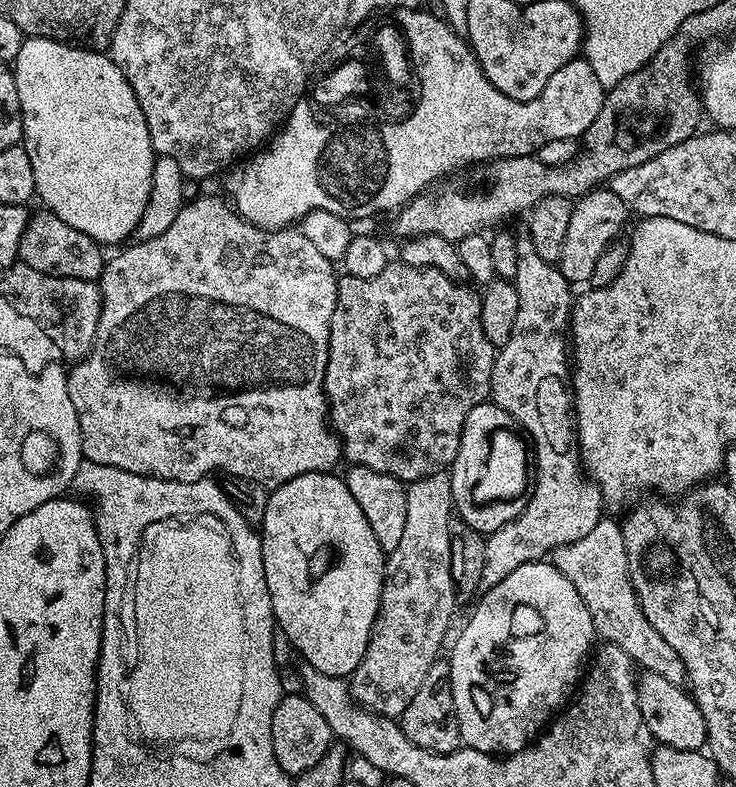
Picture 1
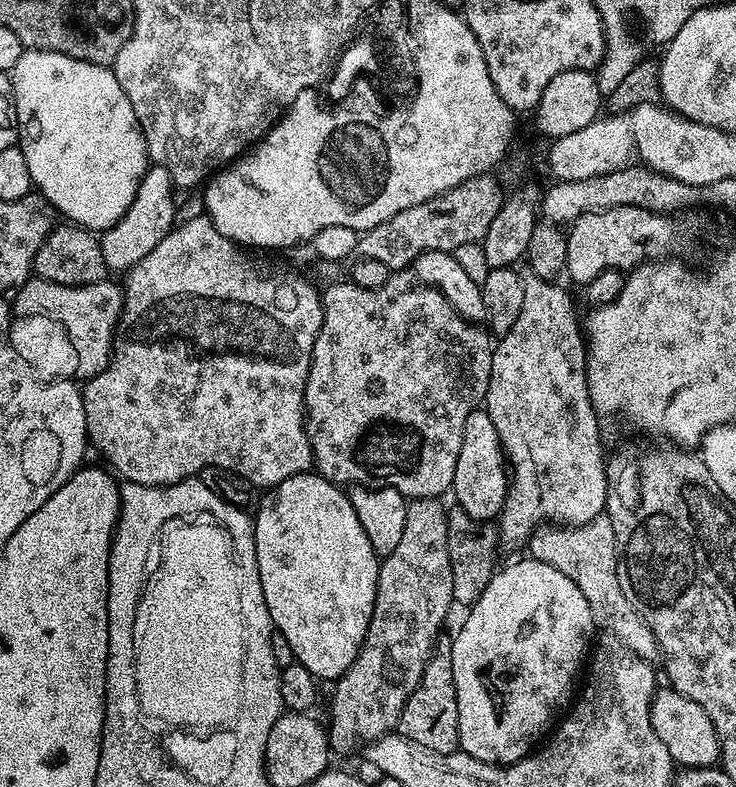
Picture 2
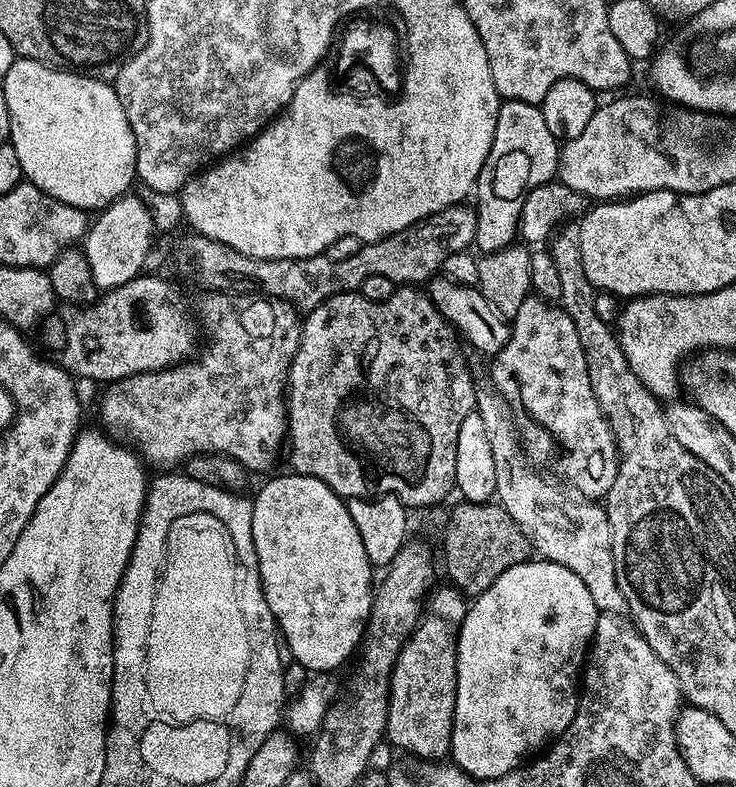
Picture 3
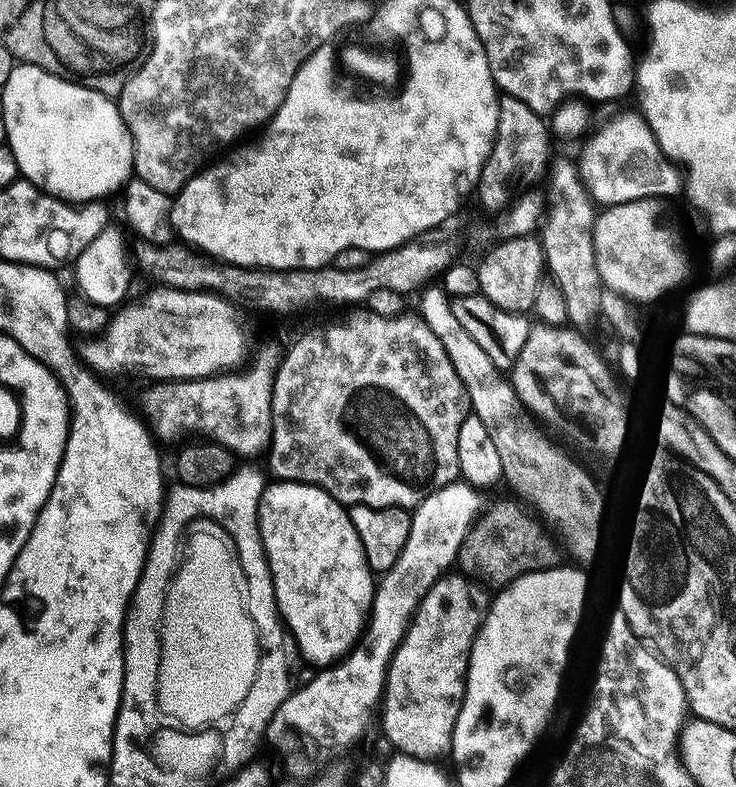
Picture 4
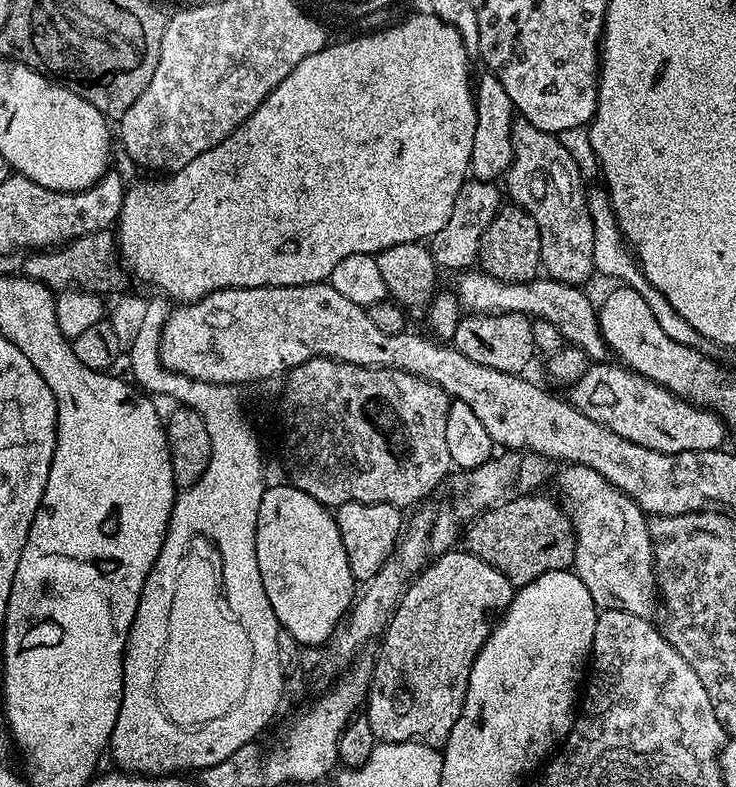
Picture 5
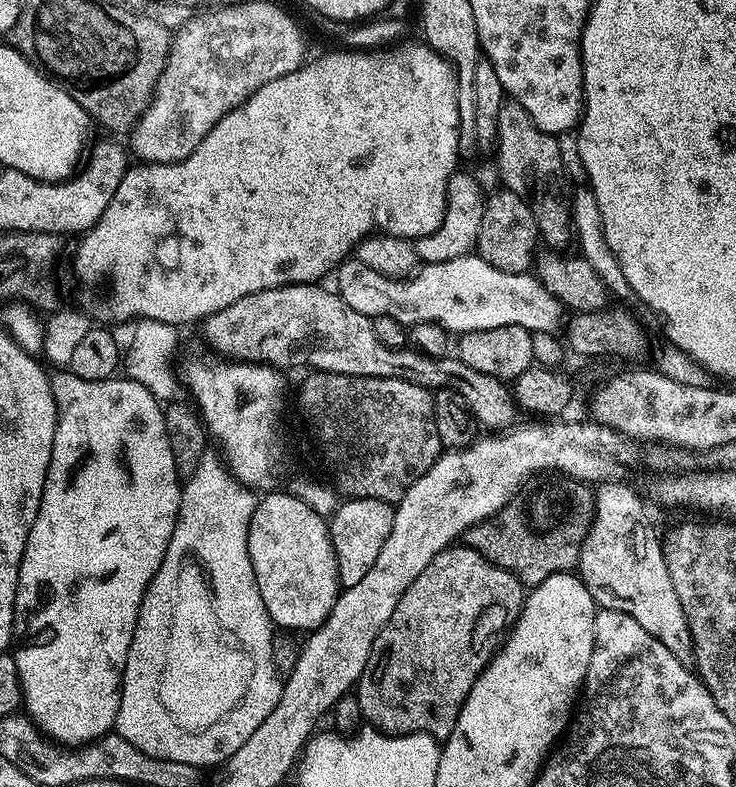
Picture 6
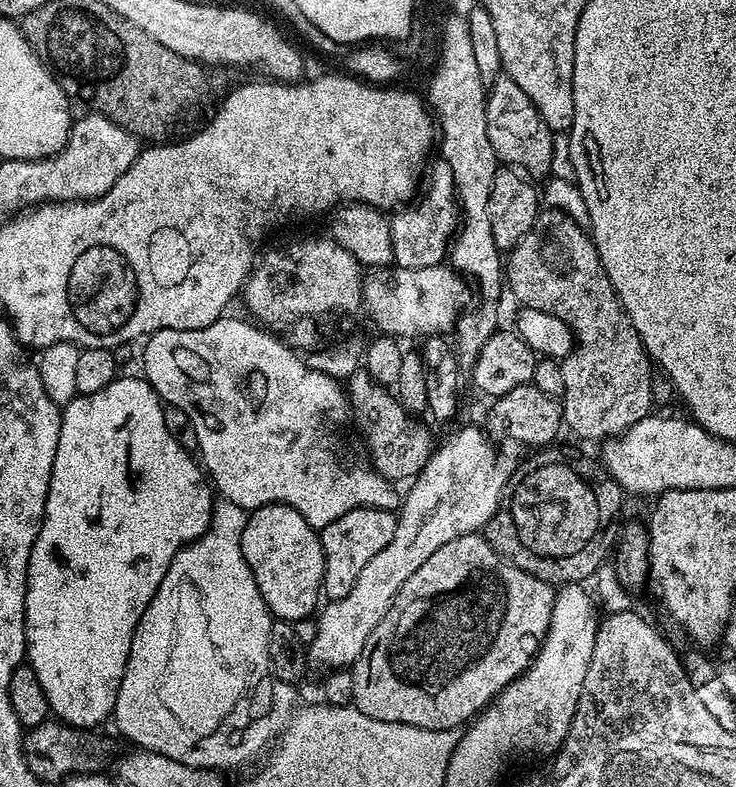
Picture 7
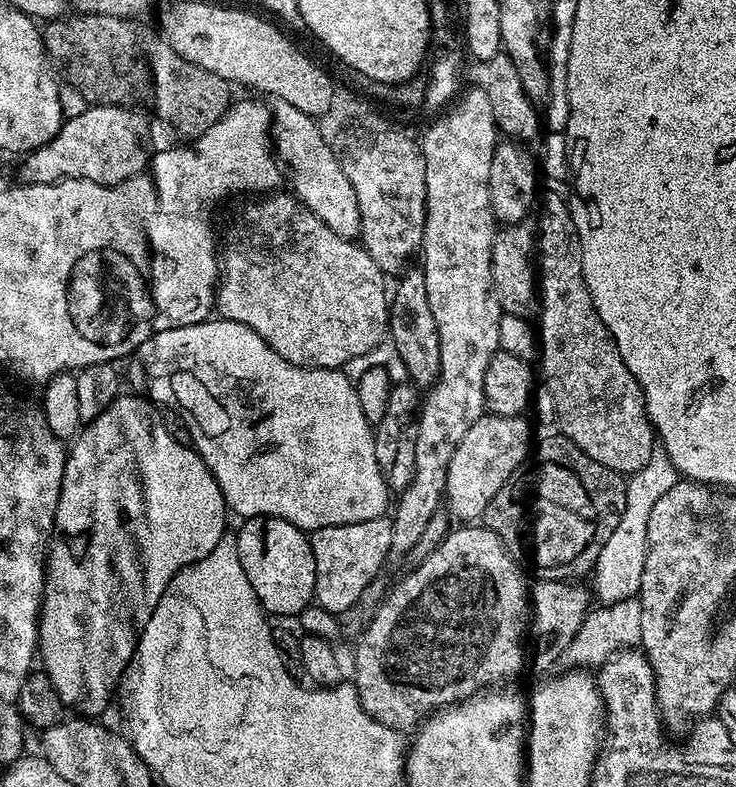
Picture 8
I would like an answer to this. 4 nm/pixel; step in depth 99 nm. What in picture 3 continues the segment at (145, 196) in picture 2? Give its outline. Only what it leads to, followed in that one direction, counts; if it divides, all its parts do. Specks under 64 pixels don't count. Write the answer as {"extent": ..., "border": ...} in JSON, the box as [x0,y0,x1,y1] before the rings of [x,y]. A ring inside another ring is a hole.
{"extent":[82,194,156,292],"border":[[[125,194],[103,209],[89,225],[82,242],[82,251],[90,263],[91,276],[97,289],[104,292],[125,285],[141,275],[152,248],[151,236],[156,231],[148,205],[141,197],[139,199],[132,195]]]}

